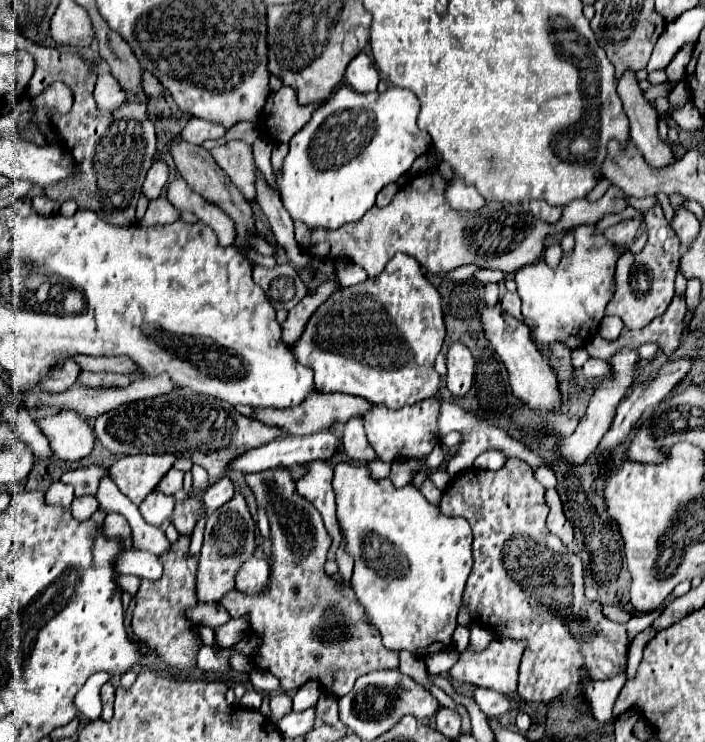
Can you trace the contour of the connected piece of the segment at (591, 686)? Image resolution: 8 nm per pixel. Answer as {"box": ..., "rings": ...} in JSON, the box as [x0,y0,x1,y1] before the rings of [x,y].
{"box":[584,673,626,723],"rings":[[[618,673],[616,677],[612,679],[606,679],[606,681],[590,681],[586,687],[584,687],[584,695],[588,697],[588,703],[592,703],[592,709],[594,709],[594,717],[598,723],[612,723],[614,719],[614,703],[622,691],[626,683],[626,675],[624,673]]]}

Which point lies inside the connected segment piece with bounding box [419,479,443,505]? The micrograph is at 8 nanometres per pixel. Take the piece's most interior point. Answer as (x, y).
(433, 495)

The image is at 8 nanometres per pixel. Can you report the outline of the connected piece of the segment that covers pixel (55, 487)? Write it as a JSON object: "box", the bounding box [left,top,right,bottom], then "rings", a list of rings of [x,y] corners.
{"box":[46,481,74,507],"rings":[[[56,481],[50,485],[50,489],[46,491],[46,501],[50,501],[50,505],[62,505],[62,507],[70,507],[74,499],[74,489],[72,485],[66,485],[62,481]]]}

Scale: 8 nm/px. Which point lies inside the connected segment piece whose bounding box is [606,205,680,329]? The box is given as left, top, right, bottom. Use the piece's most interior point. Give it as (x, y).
(644, 286)

